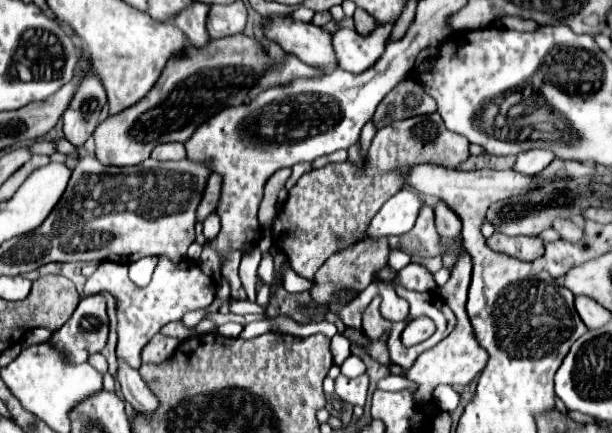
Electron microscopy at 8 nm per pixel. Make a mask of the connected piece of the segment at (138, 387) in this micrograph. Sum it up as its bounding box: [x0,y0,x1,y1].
[116,359,158,413]

